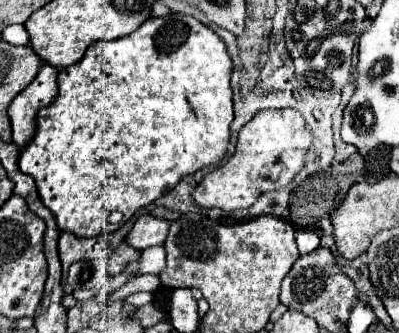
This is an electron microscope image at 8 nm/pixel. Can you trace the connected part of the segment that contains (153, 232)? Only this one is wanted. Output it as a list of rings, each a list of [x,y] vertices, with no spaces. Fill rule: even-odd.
[[[143,214],[137,218],[137,222],[133,224],[131,232],[127,234],[125,242],[129,246],[133,246],[135,250],[145,250],[149,246],[157,246],[163,244],[169,232],[169,220],[163,218],[153,218],[149,214]]]

